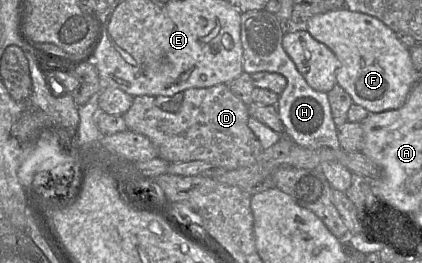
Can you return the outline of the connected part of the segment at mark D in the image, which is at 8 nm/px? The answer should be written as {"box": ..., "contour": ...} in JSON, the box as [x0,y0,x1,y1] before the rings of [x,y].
{"box":[123,84,264,170],"contour":[[[217,84],[209,88],[189,88],[172,96],[137,96],[123,118],[128,130],[148,137],[160,158],[169,163],[201,160],[226,170],[252,165],[264,150],[259,139],[248,126],[248,106],[227,86]]]}

